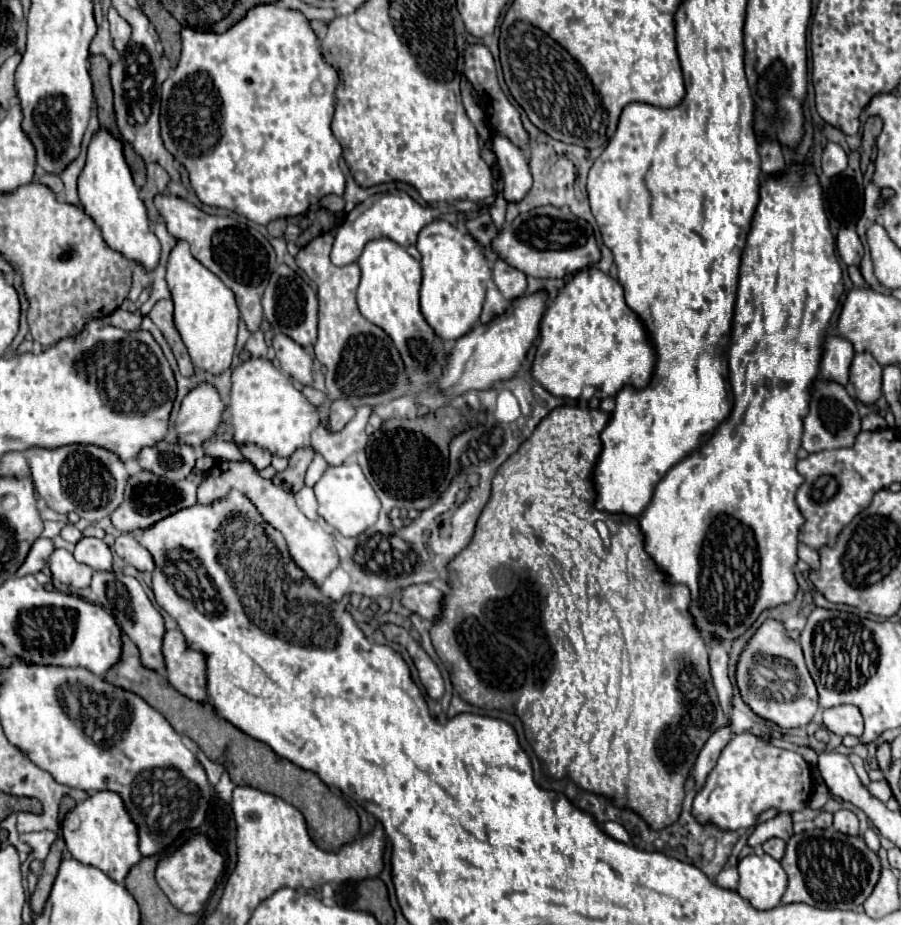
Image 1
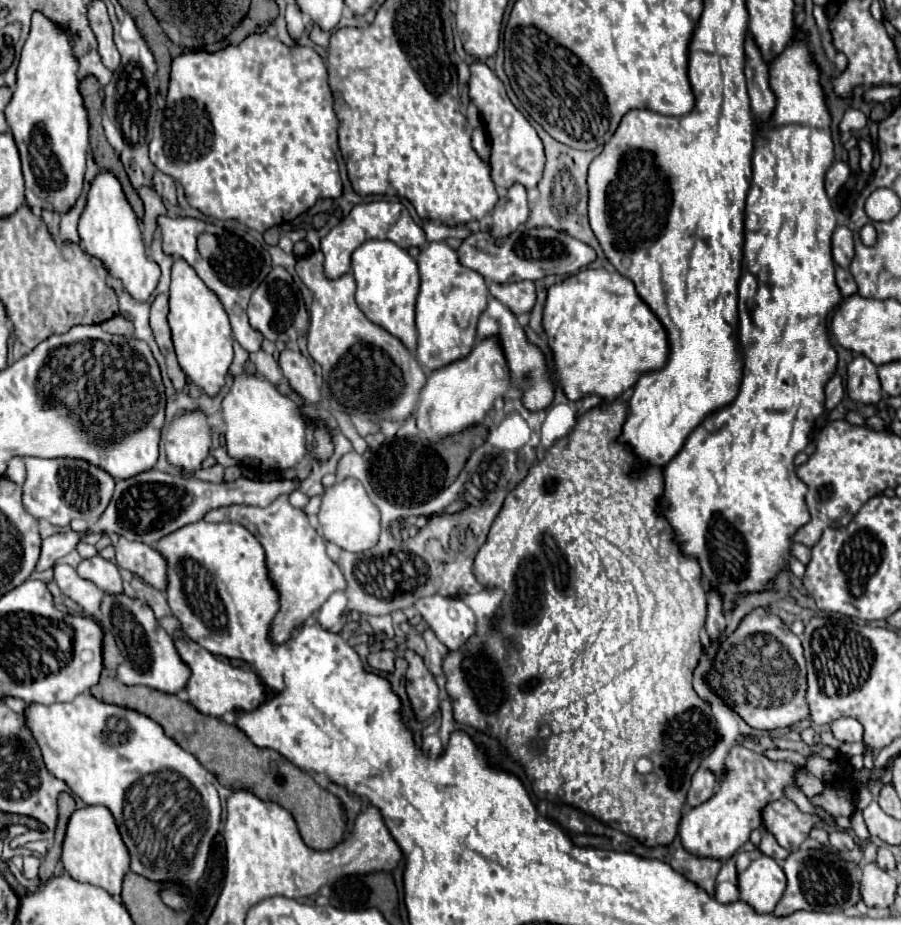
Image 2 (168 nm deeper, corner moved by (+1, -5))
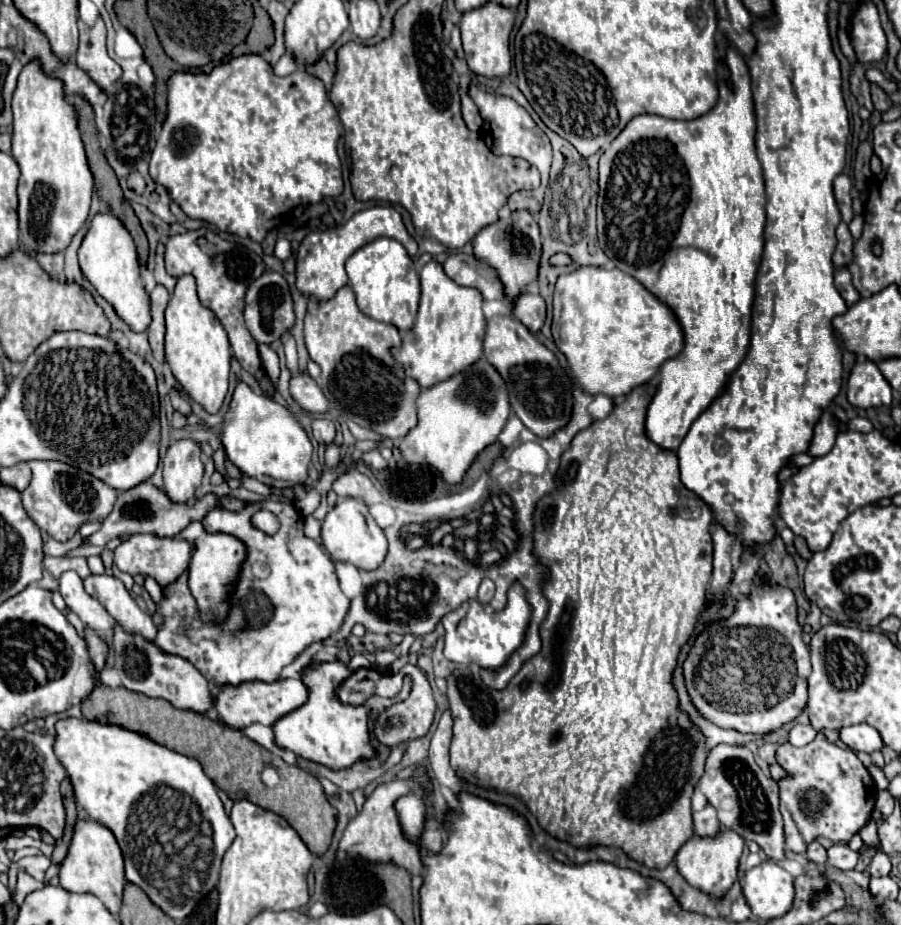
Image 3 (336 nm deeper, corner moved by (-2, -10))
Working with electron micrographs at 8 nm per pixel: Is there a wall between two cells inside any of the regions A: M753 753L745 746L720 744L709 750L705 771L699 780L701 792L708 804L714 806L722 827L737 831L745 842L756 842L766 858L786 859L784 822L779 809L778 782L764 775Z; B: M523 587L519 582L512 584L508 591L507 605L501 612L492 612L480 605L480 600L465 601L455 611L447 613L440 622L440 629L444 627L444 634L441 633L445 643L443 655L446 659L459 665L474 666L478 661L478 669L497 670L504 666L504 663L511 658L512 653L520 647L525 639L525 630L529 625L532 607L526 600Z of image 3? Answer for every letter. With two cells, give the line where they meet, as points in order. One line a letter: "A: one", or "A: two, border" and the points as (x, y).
A: one
B: one

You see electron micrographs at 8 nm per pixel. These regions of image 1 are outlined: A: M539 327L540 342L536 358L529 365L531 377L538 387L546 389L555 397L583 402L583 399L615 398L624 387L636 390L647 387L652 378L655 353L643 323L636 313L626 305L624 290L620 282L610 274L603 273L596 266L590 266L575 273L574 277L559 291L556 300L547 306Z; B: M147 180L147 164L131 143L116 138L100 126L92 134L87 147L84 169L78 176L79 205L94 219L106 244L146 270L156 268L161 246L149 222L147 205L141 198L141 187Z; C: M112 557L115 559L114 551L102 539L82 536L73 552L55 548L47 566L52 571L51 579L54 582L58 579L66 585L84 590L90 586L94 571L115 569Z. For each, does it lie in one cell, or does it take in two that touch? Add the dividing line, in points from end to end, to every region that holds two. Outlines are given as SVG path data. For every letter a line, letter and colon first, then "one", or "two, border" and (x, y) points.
A: one
B: two, border (123, 142), (122, 149), (125, 161), (129, 166), (133, 182), (139, 189)
C: two, border (73, 552), (73, 556), (79, 562), (84, 562), (94, 570)

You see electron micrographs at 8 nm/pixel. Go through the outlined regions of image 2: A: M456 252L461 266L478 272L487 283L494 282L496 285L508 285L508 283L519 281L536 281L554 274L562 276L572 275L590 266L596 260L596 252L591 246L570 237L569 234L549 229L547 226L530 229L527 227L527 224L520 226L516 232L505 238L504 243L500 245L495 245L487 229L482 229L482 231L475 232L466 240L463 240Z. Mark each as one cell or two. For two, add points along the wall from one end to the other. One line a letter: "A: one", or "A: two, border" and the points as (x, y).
A: one

